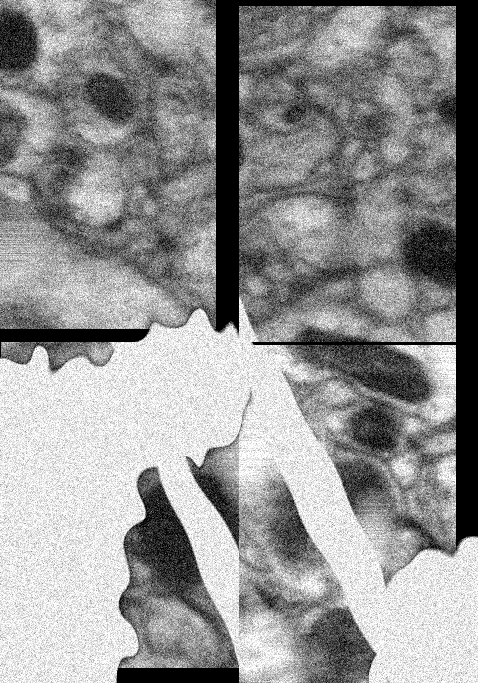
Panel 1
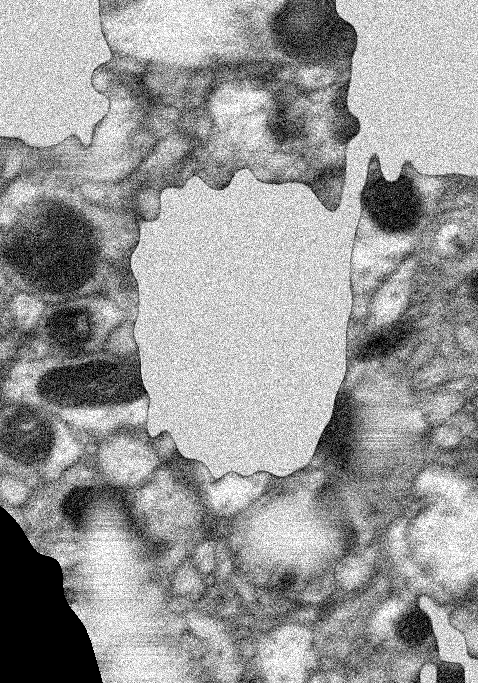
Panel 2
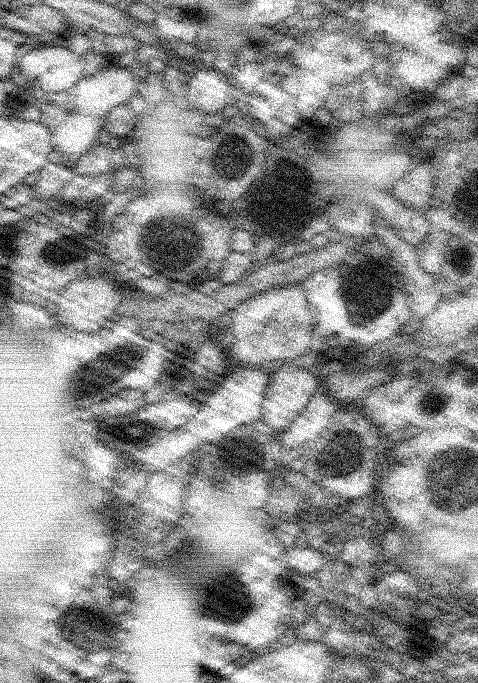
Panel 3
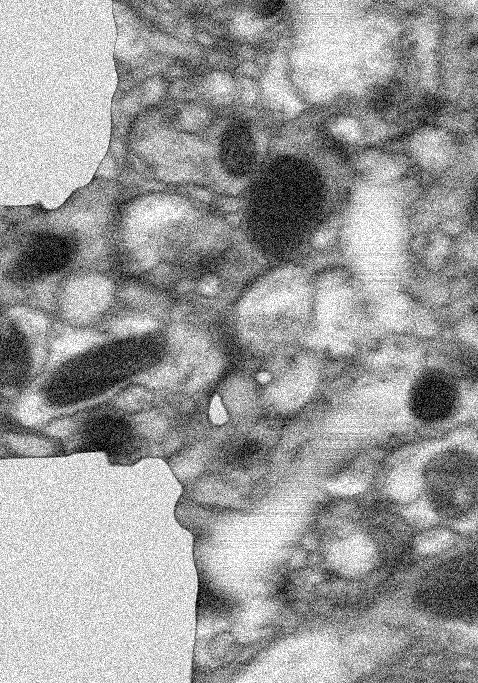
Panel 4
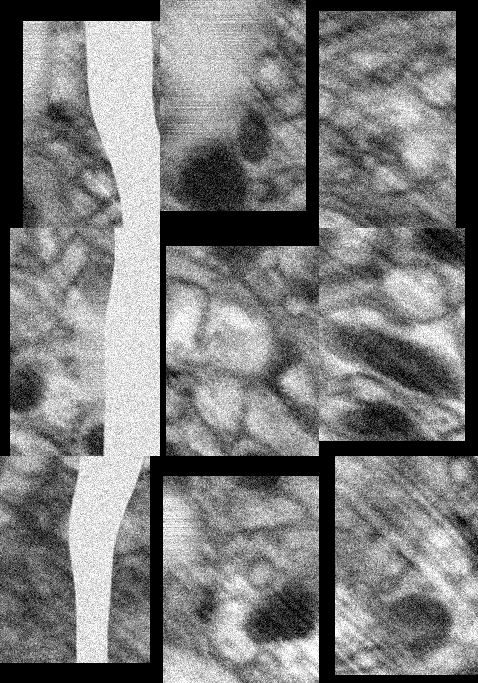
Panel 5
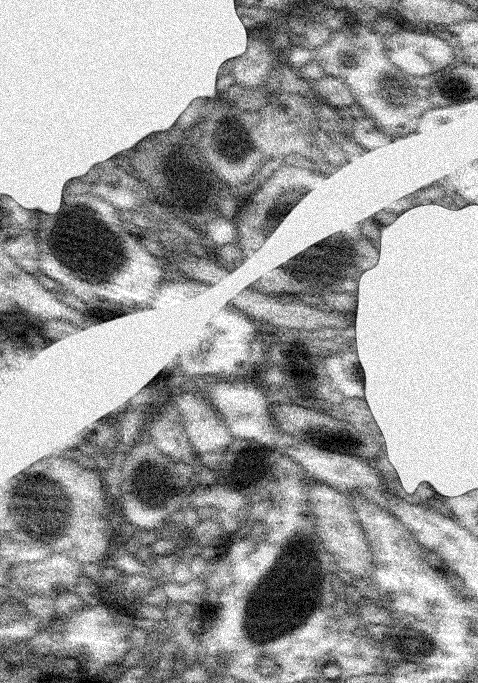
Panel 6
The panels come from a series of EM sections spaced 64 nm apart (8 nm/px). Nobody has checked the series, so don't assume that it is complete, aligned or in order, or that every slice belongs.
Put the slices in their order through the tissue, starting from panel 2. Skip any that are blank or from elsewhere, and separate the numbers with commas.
2, 1, 4, 5, 3, 6

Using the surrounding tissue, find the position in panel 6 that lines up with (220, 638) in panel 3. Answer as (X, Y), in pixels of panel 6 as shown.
(272, 661)

